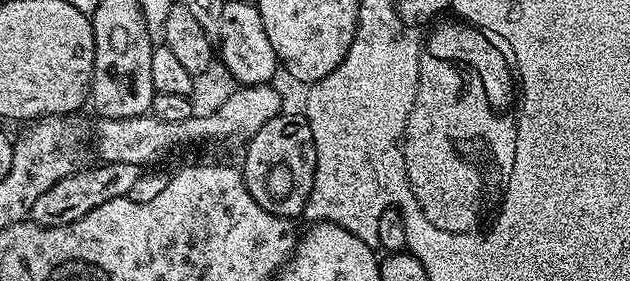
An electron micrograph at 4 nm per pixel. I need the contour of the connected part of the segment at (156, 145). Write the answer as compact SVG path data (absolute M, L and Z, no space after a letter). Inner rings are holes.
M273 84L265 85L244 85L235 88L235 93L230 93L223 99L222 105L215 107L211 113L195 115L188 119L180 119L180 123L164 123L160 119L152 116L133 117L132 119L108 119L103 117L95 120L93 129L92 125L92 145L98 148L98 153L103 162L111 161L112 163L132 163L139 167L150 165L153 161L161 159L165 153L170 153L173 149L182 149L185 145L206 145L209 141L239 141L245 143L250 141L256 135L256 131L260 131L260 127L264 127L264 123L268 123L268 119L277 117L283 112L282 97L274 90Z

